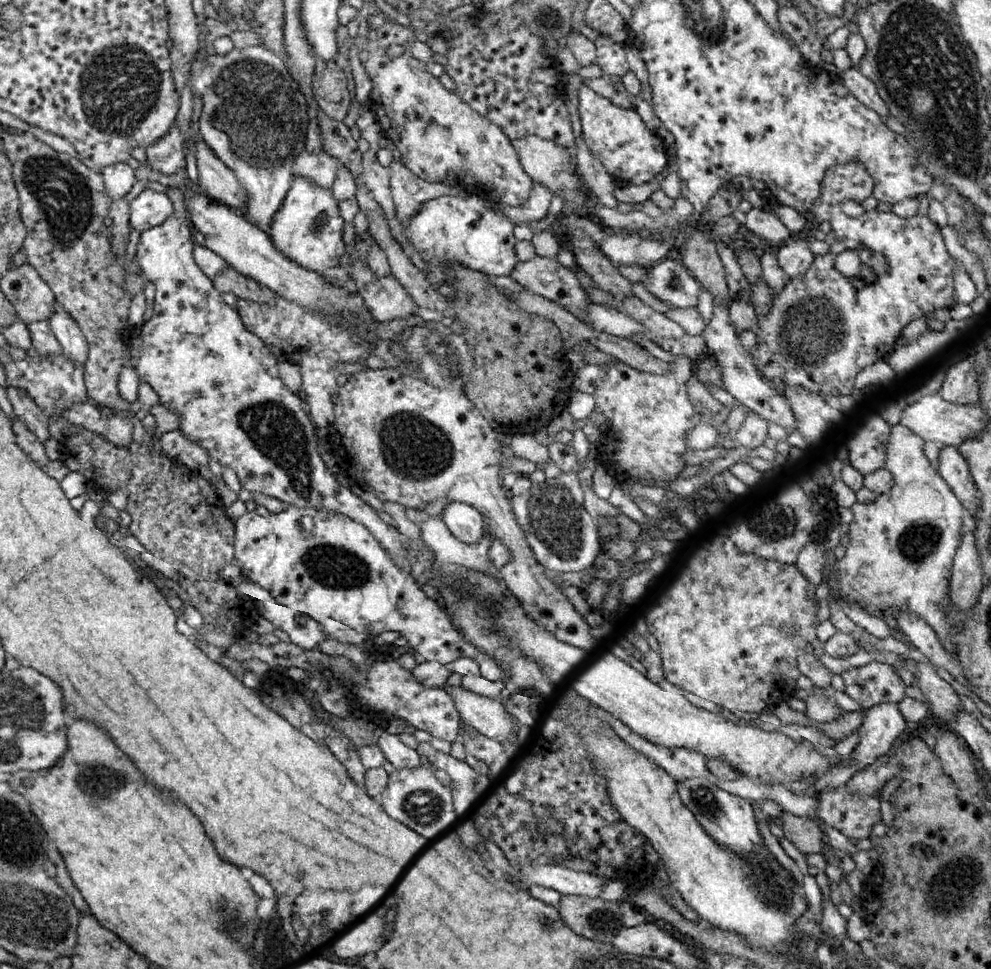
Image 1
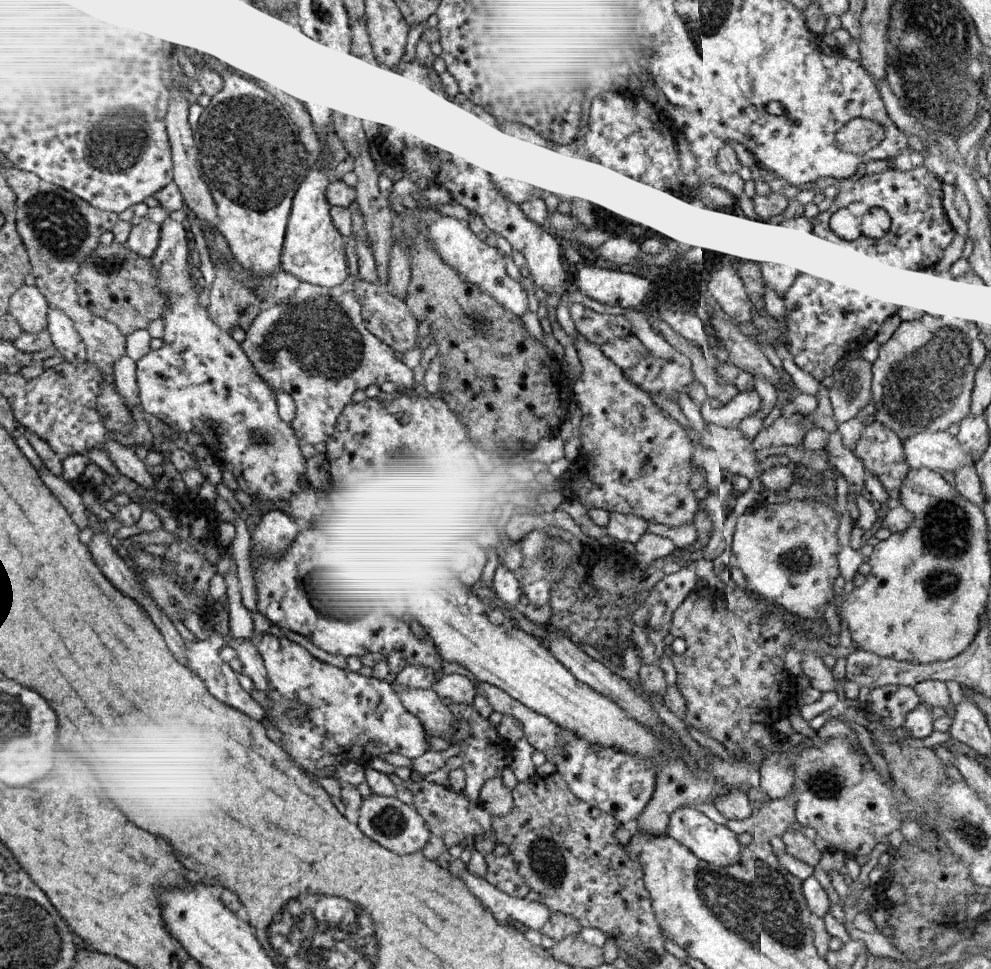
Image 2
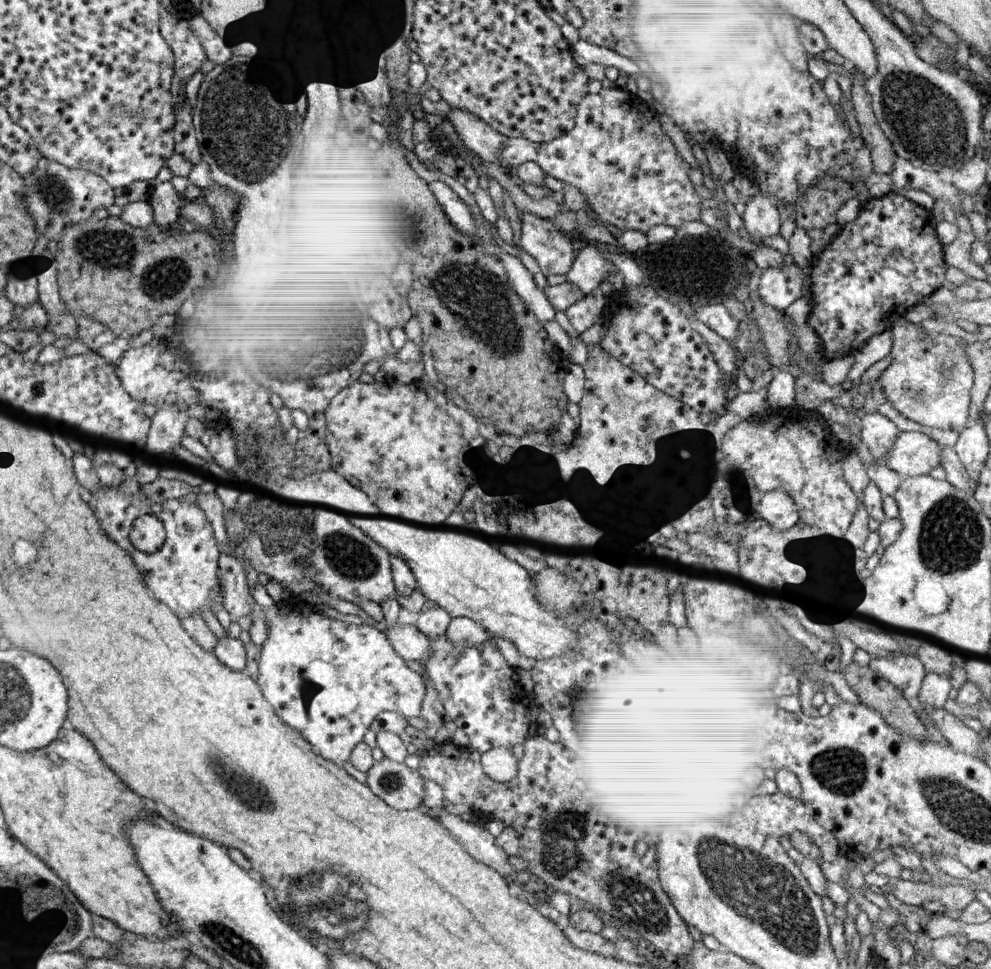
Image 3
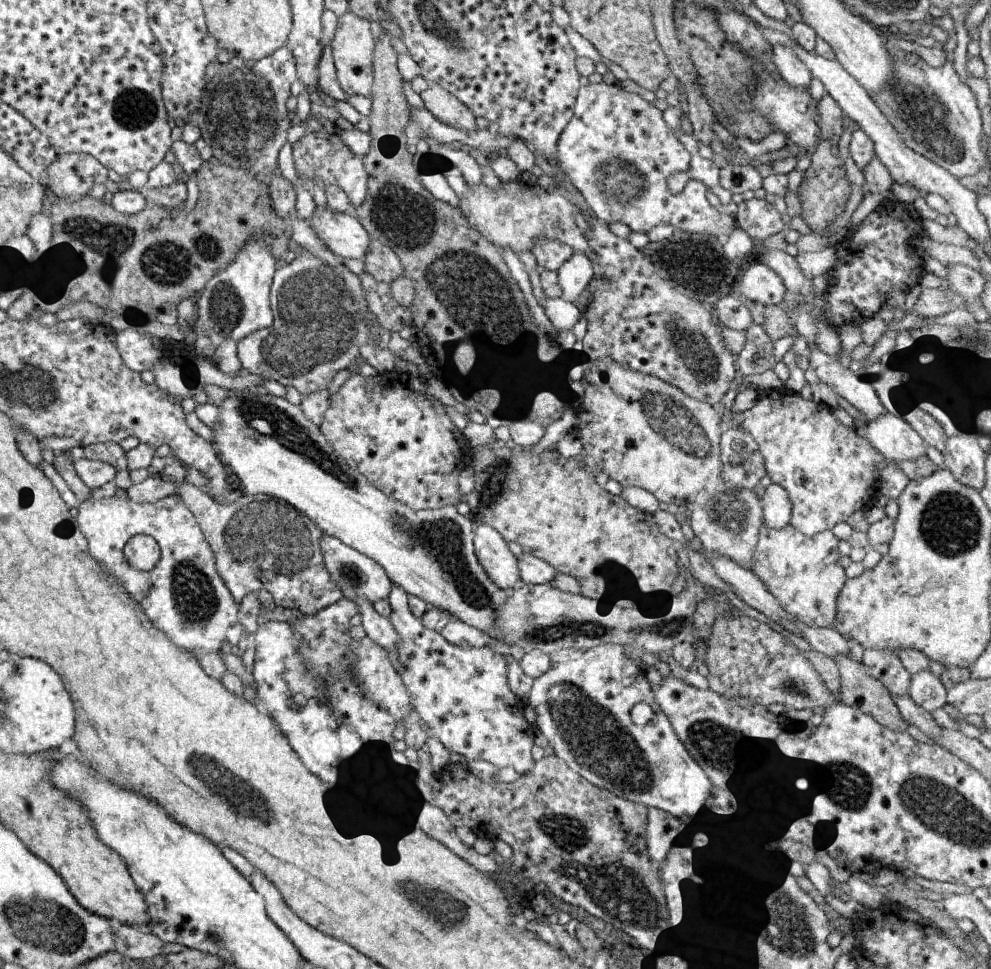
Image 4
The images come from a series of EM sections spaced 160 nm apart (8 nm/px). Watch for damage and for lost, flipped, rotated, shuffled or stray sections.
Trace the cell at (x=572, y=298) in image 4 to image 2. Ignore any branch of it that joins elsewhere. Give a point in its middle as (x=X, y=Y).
(x=617, y=287)

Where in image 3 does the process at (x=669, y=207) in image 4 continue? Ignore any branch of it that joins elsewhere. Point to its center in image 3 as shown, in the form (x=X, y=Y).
(x=630, y=172)

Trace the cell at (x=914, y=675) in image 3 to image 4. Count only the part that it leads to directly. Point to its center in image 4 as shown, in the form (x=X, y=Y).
(x=883, y=664)

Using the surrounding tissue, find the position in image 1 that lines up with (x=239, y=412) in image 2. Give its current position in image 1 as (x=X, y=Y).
(x=236, y=390)

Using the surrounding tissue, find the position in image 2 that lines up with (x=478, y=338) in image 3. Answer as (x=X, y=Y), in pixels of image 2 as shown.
(x=475, y=358)

